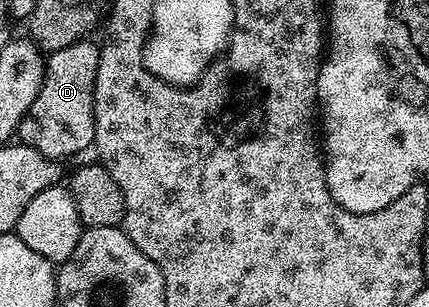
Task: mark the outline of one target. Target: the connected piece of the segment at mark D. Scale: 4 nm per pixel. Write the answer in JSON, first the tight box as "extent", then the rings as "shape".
{"extent":[17,38,100,161],"shape":[[[84,38],[65,49],[57,49],[46,56],[41,93],[29,105],[17,132],[22,146],[37,149],[45,157],[64,161],[70,155],[79,155],[95,142],[95,114],[93,93],[97,81],[100,44]]]}

